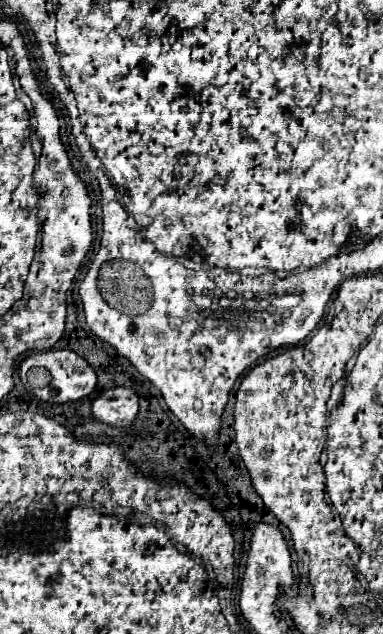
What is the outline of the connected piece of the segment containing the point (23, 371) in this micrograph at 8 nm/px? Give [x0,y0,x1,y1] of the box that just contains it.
[18,350,96,402]

